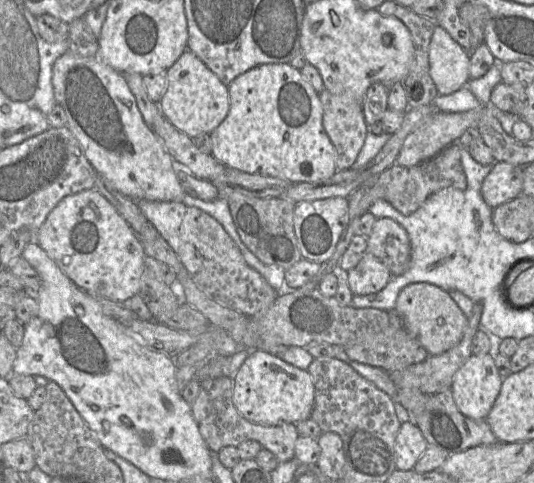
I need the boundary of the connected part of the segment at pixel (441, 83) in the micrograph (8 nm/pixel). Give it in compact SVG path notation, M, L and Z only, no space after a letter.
M436 24L429 45L429 65L439 95L450 95L467 84L469 62L469 53Z

